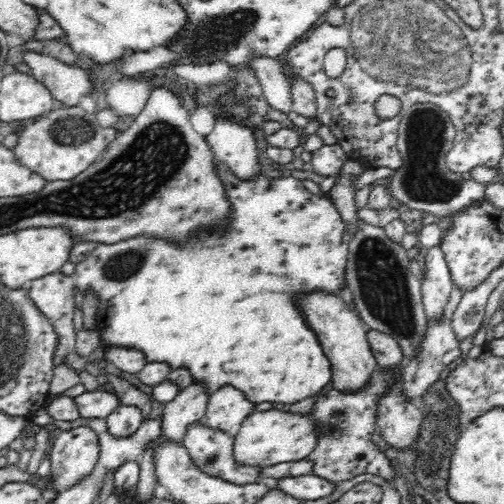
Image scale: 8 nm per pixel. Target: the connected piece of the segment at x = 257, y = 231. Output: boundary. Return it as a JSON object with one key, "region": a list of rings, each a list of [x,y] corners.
{"region":[[[222,161],[213,162],[213,170],[222,183],[223,192],[225,192],[227,202],[229,202],[229,211],[227,219],[223,225],[208,225],[200,227],[189,232],[189,235],[183,241],[174,241],[168,237],[156,237],[156,235],[146,235],[138,233],[136,236],[119,240],[114,244],[100,243],[90,254],[88,254],[80,264],[77,264],[76,272],[73,276],[62,275],[60,272],[50,274],[30,282],[27,286],[29,298],[35,303],[37,308],[53,322],[53,326],[59,335],[59,347],[56,350],[56,366],[75,347],[77,338],[76,328],[74,328],[74,304],[75,288],[80,290],[93,289],[98,294],[100,305],[97,314],[98,328],[103,334],[103,340],[108,346],[123,346],[138,348],[146,353],[146,362],[162,361],[170,362],[172,368],[186,366],[192,371],[194,381],[204,381],[208,383],[208,391],[212,394],[217,388],[224,384],[238,384],[244,392],[250,392],[254,396],[257,404],[260,402],[294,404],[310,398],[314,394],[319,394],[322,390],[332,383],[332,363],[328,356],[322,350],[321,342],[316,332],[308,326],[304,310],[298,306],[298,298],[302,294],[314,294],[314,292],[324,292],[324,294],[334,294],[340,296],[346,288],[349,288],[349,278],[347,278],[347,265],[349,254],[349,242],[352,240],[352,233],[348,229],[348,223],[344,215],[338,211],[334,205],[334,200],[329,192],[322,195],[312,192],[302,186],[300,179],[288,176],[285,178],[268,178],[262,176],[260,172],[251,179],[242,179],[230,170],[226,163]]]}

